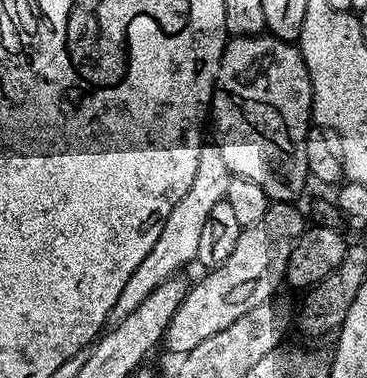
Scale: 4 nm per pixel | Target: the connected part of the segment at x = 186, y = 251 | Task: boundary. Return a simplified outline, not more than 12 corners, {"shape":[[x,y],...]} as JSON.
{"shape":[[204,144],[189,192],[129,276],[112,323],[195,262],[201,227],[232,176]]}

